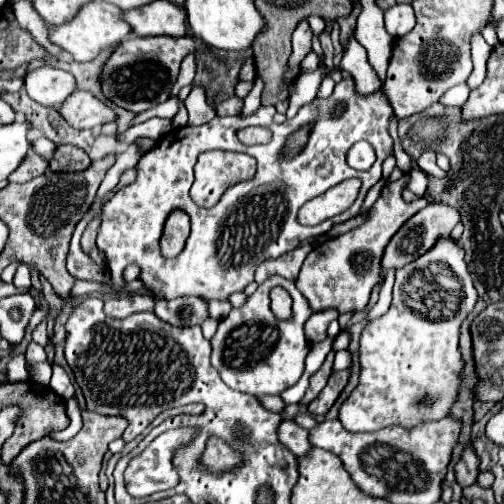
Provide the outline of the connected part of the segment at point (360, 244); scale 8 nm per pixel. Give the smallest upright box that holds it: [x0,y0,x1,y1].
[295,176,429,312]

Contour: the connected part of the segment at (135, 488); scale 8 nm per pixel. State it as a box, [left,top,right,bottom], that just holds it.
[125,430,195,498]

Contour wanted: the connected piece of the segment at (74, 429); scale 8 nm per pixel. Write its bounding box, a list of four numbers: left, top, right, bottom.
[49,398,81,440]

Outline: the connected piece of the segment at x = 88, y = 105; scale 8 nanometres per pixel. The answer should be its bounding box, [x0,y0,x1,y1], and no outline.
[57,90,115,130]

